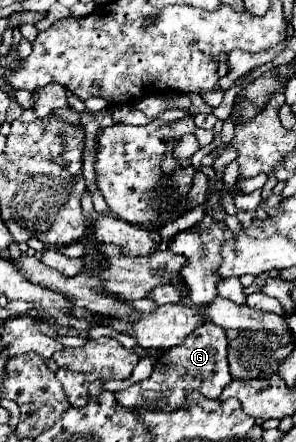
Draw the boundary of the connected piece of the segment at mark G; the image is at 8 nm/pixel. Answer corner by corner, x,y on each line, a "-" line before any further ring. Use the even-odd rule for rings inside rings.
199,327
191,333
181,345
167,349
155,361
153,375
139,385
133,385
133,399
135,407
147,407
147,399
141,399
141,389
157,391
163,395
163,401
185,401
185,395
191,391
201,393
203,397
217,399
225,385
231,383
231,373
227,365
227,337
225,331
219,327

